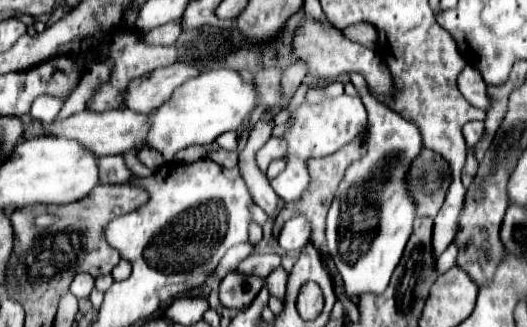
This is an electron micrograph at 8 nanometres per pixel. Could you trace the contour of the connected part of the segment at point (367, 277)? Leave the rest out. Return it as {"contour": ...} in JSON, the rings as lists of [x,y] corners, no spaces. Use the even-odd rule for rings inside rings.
{"contour":[[[353,72],[351,82],[369,114],[367,152],[347,168],[329,208],[325,230],[327,252],[345,280],[349,298],[367,292],[381,294],[387,288],[393,270],[403,256],[405,244],[413,234],[417,202],[411,198],[409,170],[423,150],[423,138],[415,122],[379,102],[369,92],[361,74]]]}

